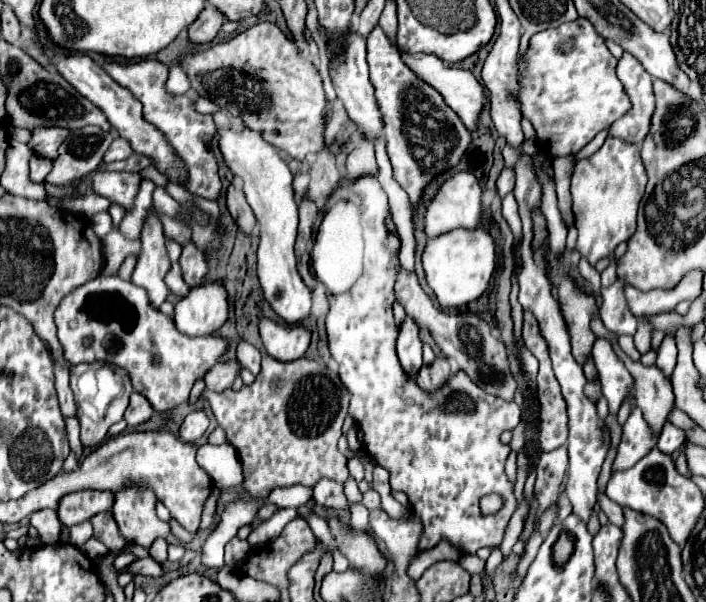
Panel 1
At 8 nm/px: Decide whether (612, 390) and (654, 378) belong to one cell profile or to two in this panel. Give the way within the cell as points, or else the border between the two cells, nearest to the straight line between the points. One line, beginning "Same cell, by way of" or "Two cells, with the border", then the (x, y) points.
Two cells, with the border (598, 338), (605, 338), (610, 342), (618, 358), (622, 360), (631, 376), (635, 379), (634, 389)

